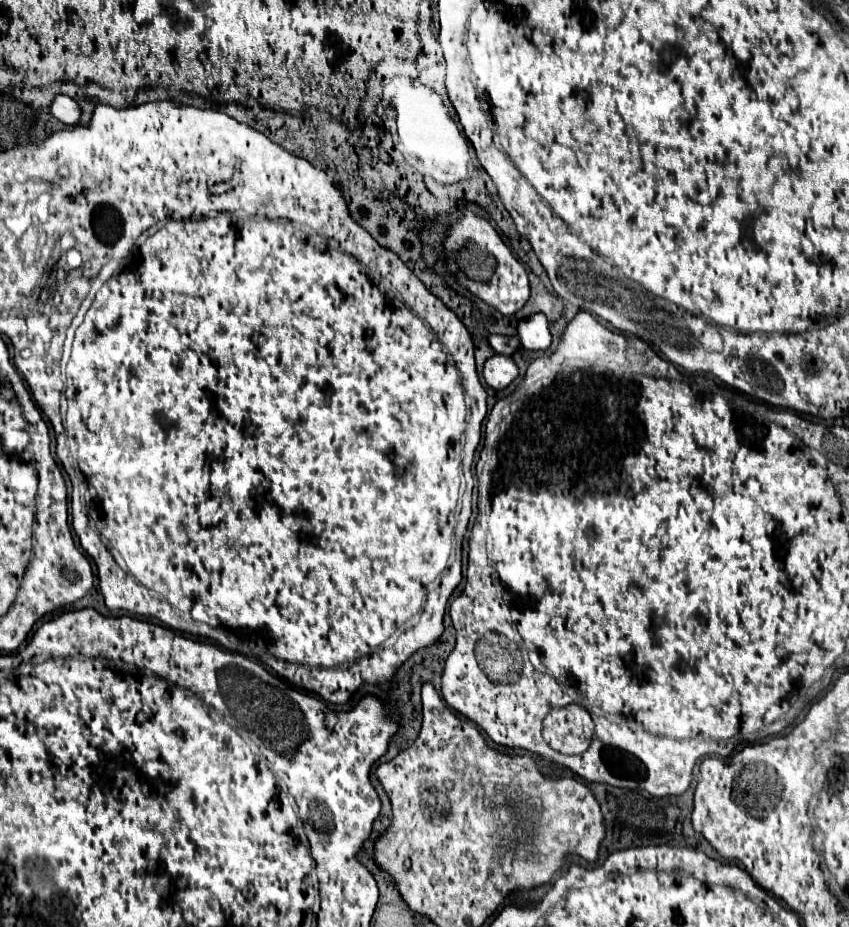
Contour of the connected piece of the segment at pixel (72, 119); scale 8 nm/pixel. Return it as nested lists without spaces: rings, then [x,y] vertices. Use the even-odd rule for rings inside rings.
[[[62,93],[52,99],[50,113],[52,113],[54,119],[58,119],[64,125],[76,125],[80,121],[80,107],[78,107],[78,103],[74,99],[62,95]]]

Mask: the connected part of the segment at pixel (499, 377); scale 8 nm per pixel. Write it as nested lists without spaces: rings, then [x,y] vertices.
[[[492,355],[484,365],[484,379],[494,391],[506,389],[518,377],[518,367],[512,357]]]

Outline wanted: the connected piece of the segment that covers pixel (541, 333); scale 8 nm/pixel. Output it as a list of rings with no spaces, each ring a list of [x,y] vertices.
[[[538,313],[538,315],[530,315],[522,321],[518,321],[518,339],[520,339],[520,345],[524,349],[530,349],[530,351],[544,351],[550,347],[550,329],[548,329],[548,319]]]

